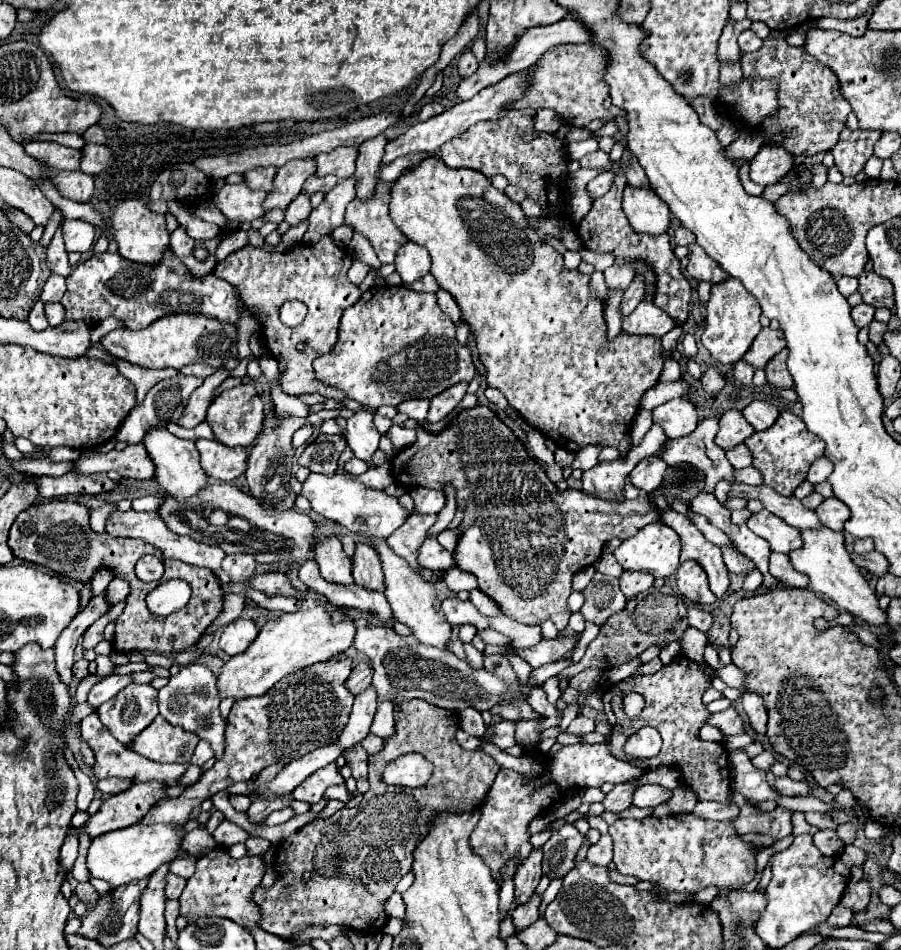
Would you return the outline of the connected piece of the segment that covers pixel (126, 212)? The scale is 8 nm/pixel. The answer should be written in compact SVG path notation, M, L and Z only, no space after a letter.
M123 200L117 204L111 218L111 234L119 242L119 254L131 262L157 266L169 250L169 232L163 214L151 212L141 200Z

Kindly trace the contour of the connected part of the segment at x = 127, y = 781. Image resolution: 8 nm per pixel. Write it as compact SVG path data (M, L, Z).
M105 778L97 782L97 790L101 794L119 794L123 790L127 790L133 784L131 778Z

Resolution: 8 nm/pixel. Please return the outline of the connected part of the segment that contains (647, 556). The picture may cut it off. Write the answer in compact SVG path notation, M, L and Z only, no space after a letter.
M657 522L623 540L613 556L623 570L639 570L655 578L669 578L679 566L679 550L679 536L663 522Z

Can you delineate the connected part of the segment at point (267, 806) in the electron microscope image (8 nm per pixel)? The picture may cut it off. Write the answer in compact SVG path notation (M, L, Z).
M289 794L289 796L285 796L285 800L273 800L273 802L255 800L255 802L251 804L251 808L247 810L247 818L249 818L249 822L253 822L253 824L261 826L261 824L263 824L263 820L265 820L271 812L275 812L277 808L285 808L285 806L289 806L291 802L293 802L291 794Z

